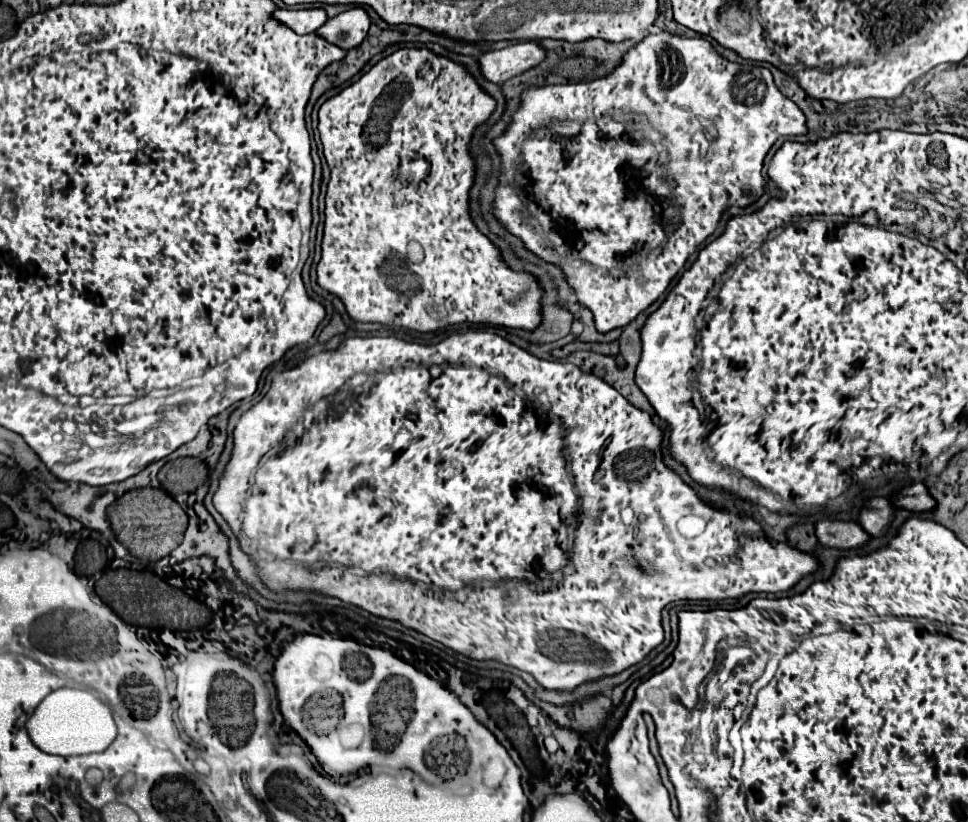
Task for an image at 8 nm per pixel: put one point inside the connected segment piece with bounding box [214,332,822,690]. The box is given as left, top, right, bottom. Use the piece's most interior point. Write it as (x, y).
(447, 506)

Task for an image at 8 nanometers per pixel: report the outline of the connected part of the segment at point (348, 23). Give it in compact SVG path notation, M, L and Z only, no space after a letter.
M354 6L344 10L336 18L330 18L322 28L318 28L318 34L326 38L330 44L350 50L364 40L368 28L370 28L368 12L360 6Z

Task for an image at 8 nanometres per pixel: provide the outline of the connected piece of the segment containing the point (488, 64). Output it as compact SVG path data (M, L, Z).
M536 40L532 42L520 42L514 46L508 46L504 50L490 50L486 54L482 54L478 58L482 74L490 80L490 82L506 82L534 66L538 66L542 62L542 56L546 56L546 52L542 52L540 44Z

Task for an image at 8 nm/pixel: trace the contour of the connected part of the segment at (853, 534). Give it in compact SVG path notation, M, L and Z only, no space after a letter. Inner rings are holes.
M822 520L816 524L816 536L822 546L852 550L868 544L870 534L856 522L838 522L838 520Z

